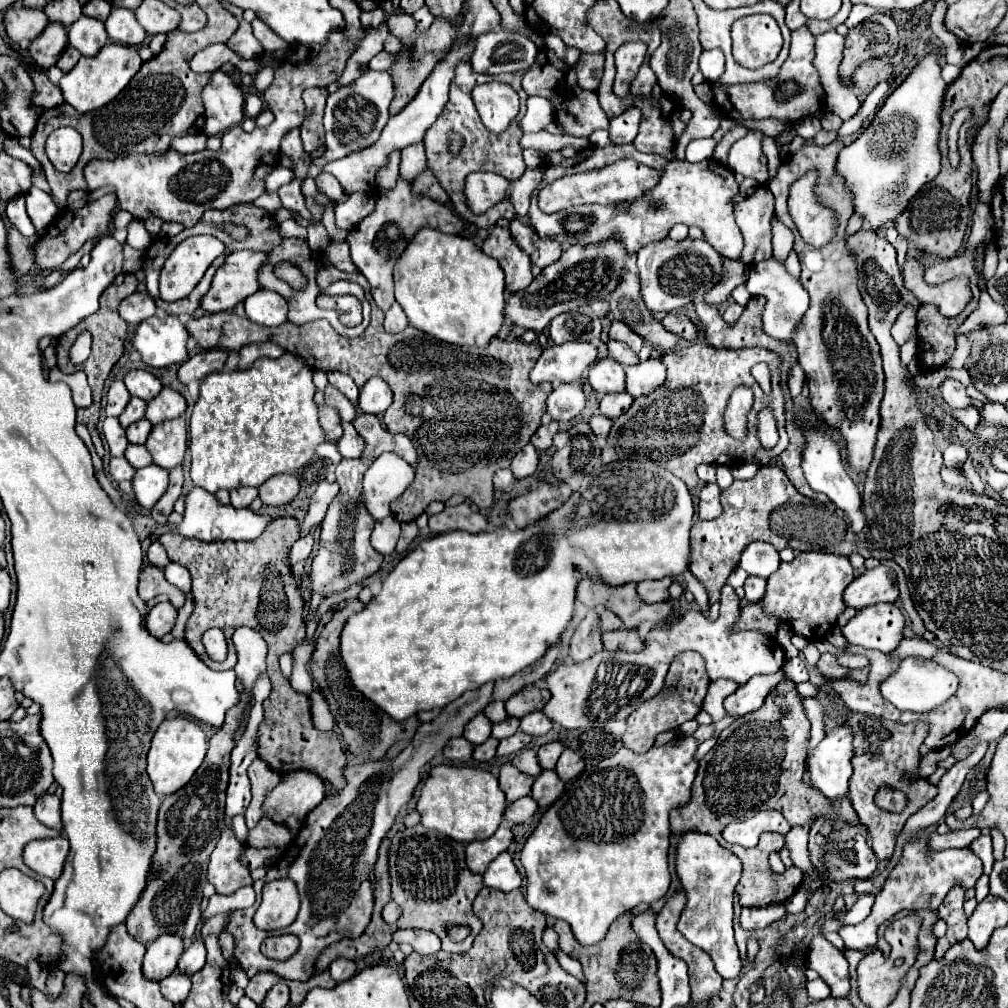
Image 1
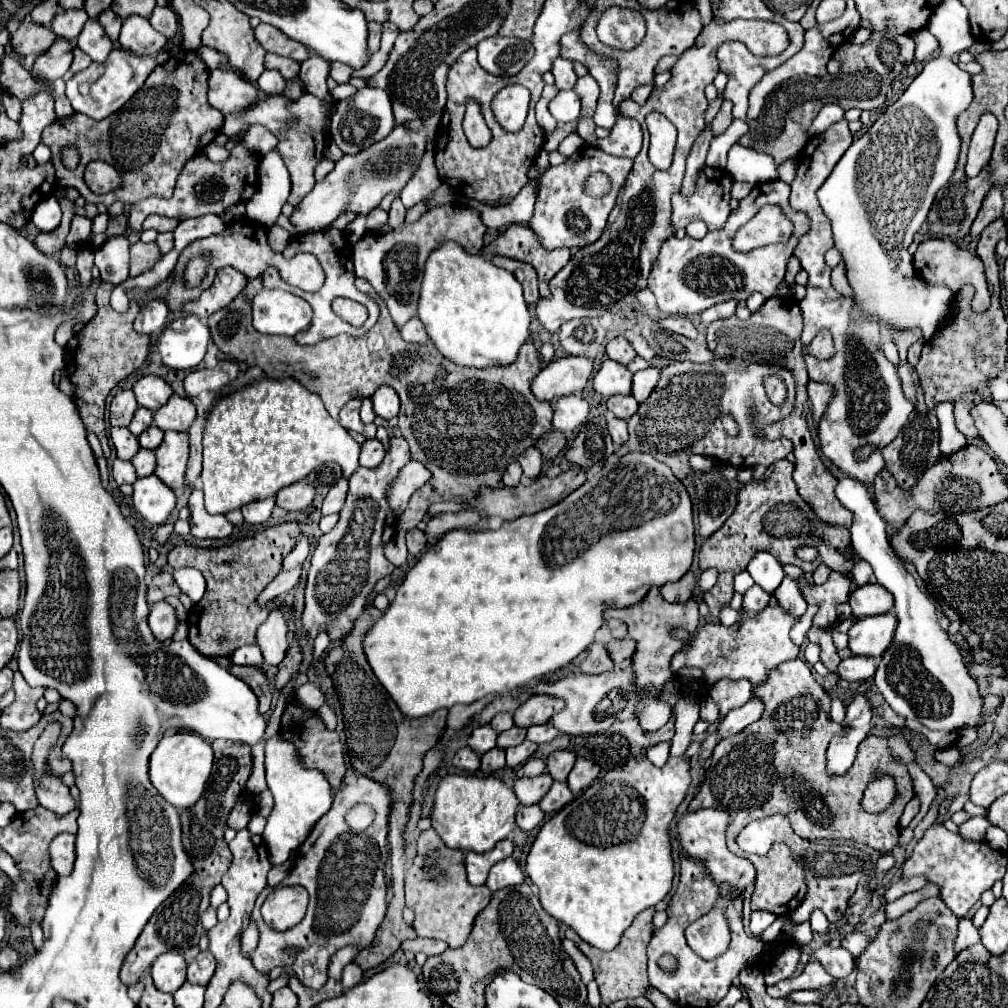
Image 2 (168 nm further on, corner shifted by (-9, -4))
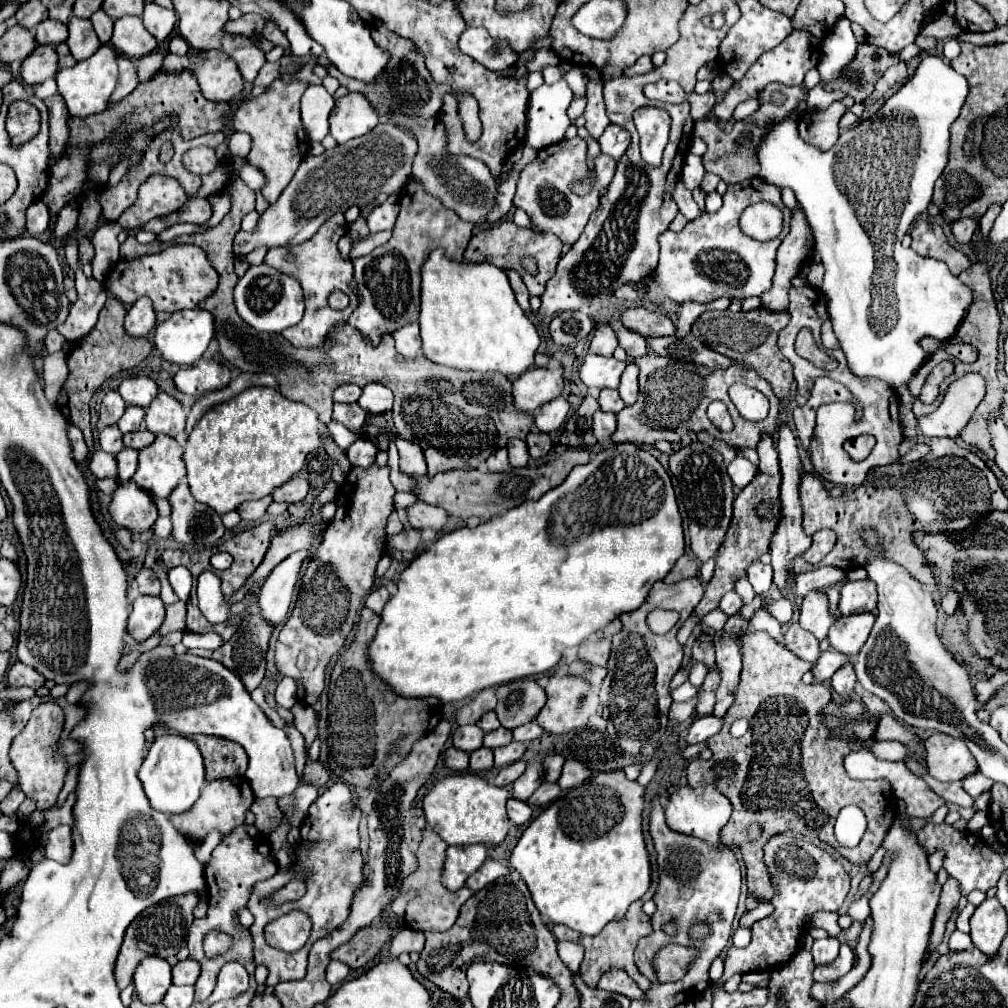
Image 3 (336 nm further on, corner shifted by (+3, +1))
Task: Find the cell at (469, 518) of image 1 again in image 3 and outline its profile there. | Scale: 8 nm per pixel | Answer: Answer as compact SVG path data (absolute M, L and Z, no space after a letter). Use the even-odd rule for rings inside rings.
M417 501L413 507L409 507L407 517L409 517L409 525L419 531L421 529L441 531L449 521L449 515L445 513L445 509L439 509L435 505L427 505L423 501Z

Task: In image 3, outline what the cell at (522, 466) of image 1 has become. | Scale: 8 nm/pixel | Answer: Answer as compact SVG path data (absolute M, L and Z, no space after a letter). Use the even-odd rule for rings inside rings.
M513 439L513 441L509 441L507 449L509 449L509 463L511 463L513 467L525 467L525 465L527 465L529 453L527 453L525 441Z

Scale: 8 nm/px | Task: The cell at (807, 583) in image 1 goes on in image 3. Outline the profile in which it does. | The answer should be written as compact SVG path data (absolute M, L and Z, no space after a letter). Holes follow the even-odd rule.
M810 591L803 599L800 608L799 623L803 629L815 633L819 641L827 637L829 627L833 625L833 617L829 615L829 601L825 594Z

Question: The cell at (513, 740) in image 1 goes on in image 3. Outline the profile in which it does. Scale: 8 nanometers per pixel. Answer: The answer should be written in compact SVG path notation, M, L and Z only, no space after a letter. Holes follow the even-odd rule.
M511 741L509 745L503 745L503 747L497 747L495 751L495 767L505 767L513 761L519 761L525 753L525 745L519 743L519 741Z

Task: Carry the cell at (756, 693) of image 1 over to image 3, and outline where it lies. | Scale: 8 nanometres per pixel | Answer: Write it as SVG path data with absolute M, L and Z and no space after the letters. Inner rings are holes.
M713 715L697 717L689 729L687 743L703 743L709 737L717 735L721 731L721 727L723 727L723 717L713 717Z

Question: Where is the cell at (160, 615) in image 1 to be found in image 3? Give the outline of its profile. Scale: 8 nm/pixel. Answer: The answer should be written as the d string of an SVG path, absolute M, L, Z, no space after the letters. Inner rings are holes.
M141 595L133 603L127 633L135 641L145 641L161 627L163 617L165 617L165 605L163 605L161 597Z

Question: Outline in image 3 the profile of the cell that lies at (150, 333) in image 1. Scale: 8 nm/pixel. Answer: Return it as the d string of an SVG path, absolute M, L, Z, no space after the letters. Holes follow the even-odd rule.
M203 309L175 311L157 325L155 349L169 363L193 365L213 339L213 315Z

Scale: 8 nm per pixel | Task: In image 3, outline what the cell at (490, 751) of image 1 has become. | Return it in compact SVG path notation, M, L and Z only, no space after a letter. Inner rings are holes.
M479 747L473 753L469 753L469 769L471 771L483 771L493 767L493 751L489 747Z

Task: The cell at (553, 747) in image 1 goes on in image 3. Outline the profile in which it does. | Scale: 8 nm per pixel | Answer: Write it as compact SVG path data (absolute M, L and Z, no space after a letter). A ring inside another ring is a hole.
M551 753L543 759L545 767L545 781L557 781L561 775L561 767L565 763L565 757L561 753Z

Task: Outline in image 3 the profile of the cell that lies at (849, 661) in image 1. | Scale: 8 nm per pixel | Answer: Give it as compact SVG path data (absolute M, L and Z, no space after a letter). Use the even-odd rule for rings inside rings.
M827 649L827 651L823 651L819 655L819 659L817 659L815 667L813 667L813 675L815 675L815 679L819 683L823 683L823 681L831 679L833 673L837 669L841 669L845 663L849 663L849 657L847 655L841 655L835 649Z

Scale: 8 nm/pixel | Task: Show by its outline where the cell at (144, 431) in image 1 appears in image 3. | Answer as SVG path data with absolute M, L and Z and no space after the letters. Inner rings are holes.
M139 429L139 431L125 433L125 435L123 435L123 443L125 443L125 447L137 449L137 451L143 449L143 447L147 447L147 445L151 445L153 439L155 439L155 435L153 435L151 431L147 431L147 429Z

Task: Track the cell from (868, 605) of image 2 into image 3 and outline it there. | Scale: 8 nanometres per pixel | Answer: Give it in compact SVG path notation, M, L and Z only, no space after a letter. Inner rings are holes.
M847 581L841 589L839 611L843 615L853 615L861 611L873 611L877 607L877 589L873 581Z

